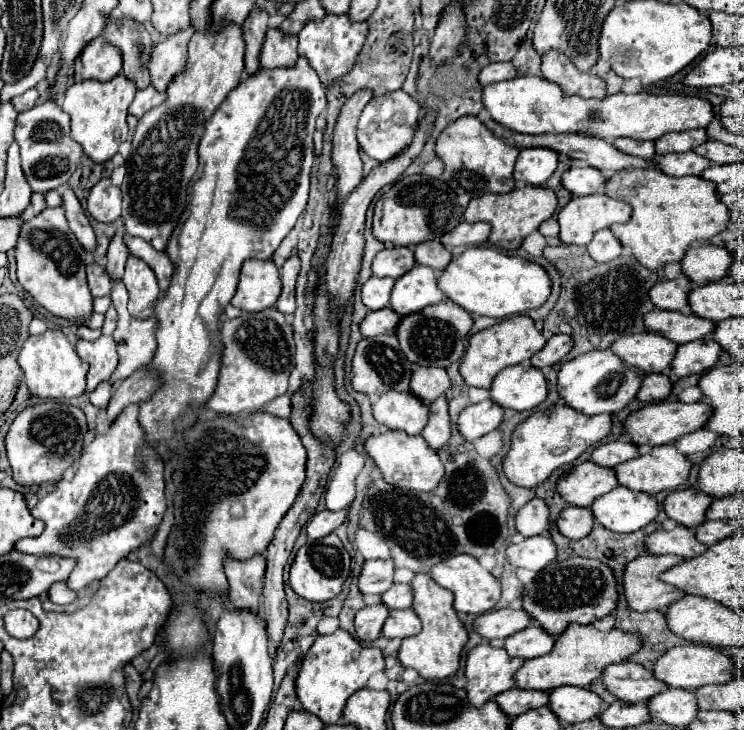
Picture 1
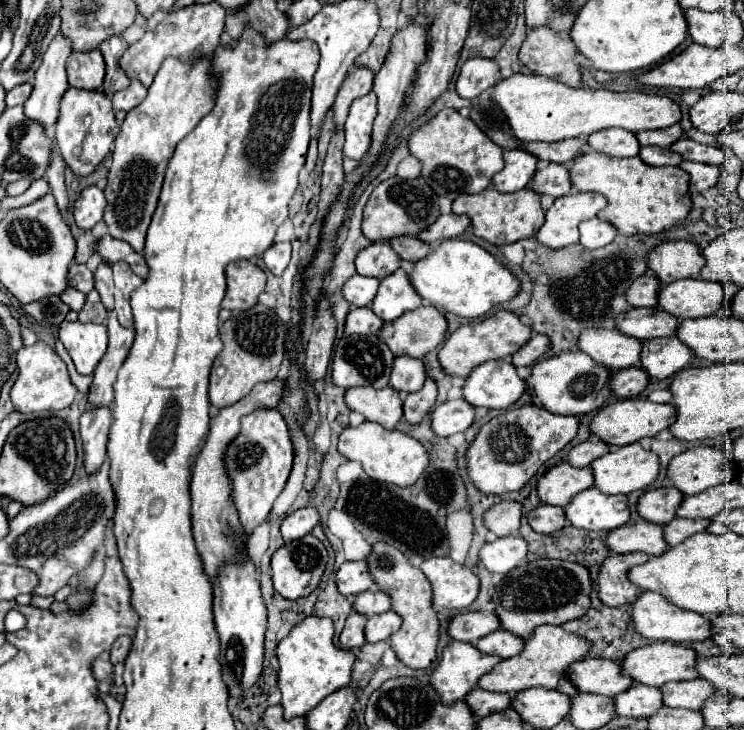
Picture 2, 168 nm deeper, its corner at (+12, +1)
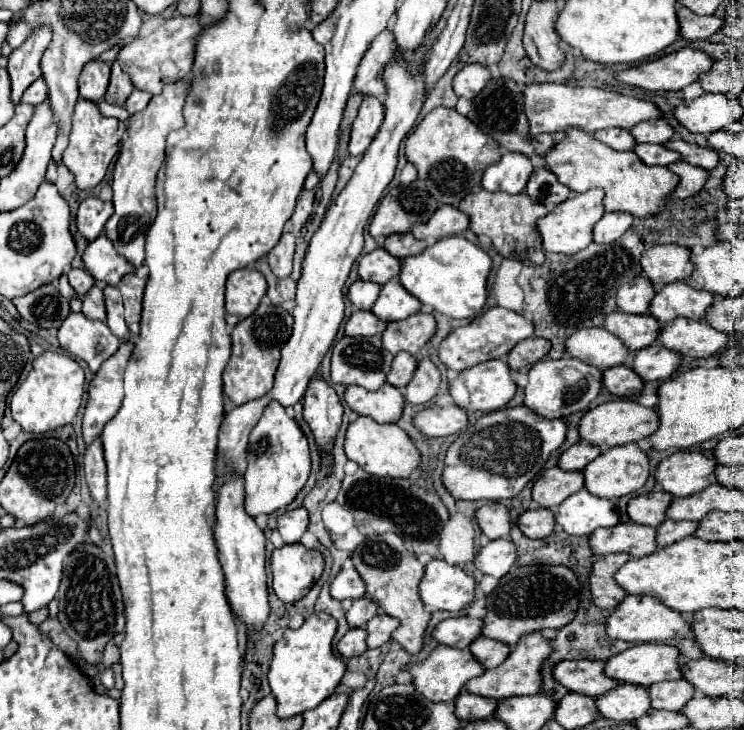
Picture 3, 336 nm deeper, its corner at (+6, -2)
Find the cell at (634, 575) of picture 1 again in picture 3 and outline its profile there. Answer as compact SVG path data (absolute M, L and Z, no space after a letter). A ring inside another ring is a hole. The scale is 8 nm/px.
M606 554L596 558L590 570L590 592L592 602L602 610L614 610L626 592L614 582L614 572L628 562L628 554Z

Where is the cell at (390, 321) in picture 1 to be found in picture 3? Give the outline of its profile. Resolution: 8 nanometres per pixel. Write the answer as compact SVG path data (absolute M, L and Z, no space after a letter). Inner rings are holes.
M356 310L348 318L344 332L346 332L346 336L378 336L378 334L382 334L384 328L386 328L386 324L380 318L376 318L372 312Z

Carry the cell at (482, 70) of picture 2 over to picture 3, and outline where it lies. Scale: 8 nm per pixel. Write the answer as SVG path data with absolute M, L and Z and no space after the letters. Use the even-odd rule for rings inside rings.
M468 64L464 66L456 76L454 76L454 92L456 96L464 96L468 100L472 100L484 86L486 82L492 78L490 70L482 64Z

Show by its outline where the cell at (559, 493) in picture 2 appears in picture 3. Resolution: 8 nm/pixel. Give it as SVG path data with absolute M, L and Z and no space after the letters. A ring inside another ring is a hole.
M554 466L534 482L532 500L542 508L554 510L562 500L582 488L582 472L564 472L562 468Z

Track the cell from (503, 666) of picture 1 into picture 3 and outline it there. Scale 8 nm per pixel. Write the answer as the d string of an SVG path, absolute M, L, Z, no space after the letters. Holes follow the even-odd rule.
M438 644L438 646L430 652L430 656L428 656L426 660L416 662L416 664L410 664L410 666L406 666L404 670L410 672L412 684L416 686L416 690L418 690L424 698L428 698L430 702L452 702L452 700L460 694L462 686L464 686L470 678L480 676L480 674L484 672L484 668L478 666L478 660L470 654L468 648L466 648L466 650L454 650L454 648L448 648L448 646L442 646L442 644Z

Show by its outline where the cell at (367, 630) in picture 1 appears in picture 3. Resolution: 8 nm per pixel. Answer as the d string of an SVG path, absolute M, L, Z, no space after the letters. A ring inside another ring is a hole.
M350 628L344 638L338 642L338 652L342 658L354 658L366 652L366 630L364 628Z

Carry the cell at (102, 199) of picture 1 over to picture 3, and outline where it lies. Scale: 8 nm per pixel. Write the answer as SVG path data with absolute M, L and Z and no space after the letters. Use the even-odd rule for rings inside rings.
M86 198L80 202L76 212L76 228L78 232L92 242L102 232L106 220L114 214L112 202L104 202L100 198Z

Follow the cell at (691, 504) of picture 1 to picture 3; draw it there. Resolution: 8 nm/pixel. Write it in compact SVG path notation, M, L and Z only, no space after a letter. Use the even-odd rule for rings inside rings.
M658 490L658 492L650 492L650 494L642 494L642 496L636 496L628 502L628 516L632 522L636 524L646 524L646 522L652 522L652 524L646 524L646 526L658 526L664 522L666 518L666 508L670 506L672 502L672 496Z

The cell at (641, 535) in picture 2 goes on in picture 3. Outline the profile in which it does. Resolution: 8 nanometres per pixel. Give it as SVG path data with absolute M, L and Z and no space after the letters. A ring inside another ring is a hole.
M626 522L626 524L616 524L612 528L598 528L594 534L590 534L588 542L592 554L596 556L626 552L634 558L640 558L656 550L654 534L656 530L652 526Z

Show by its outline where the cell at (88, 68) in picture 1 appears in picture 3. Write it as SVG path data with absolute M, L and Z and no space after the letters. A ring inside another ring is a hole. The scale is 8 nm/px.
M88 62L84 68L82 68L82 74L80 74L80 96L84 100L92 100L92 102L98 102L106 88L108 88L108 82L110 82L110 64L106 62Z

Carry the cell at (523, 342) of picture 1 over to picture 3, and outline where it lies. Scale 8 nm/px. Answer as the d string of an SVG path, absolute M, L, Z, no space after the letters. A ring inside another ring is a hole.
M492 306L490 310L486 310L484 314L476 316L470 324L460 326L456 330L452 330L440 344L438 354L440 360L454 372L466 370L470 366L476 366L480 362L492 360L492 358L502 358L506 356L520 340L526 340L534 334L534 324L532 320L528 320L526 316L500 308L500 306Z

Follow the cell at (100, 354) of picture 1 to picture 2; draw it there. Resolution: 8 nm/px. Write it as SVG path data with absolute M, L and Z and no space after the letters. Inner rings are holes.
M68 323L60 325L60 341L70 353L76 371L80 375L92 375L98 361L104 357L108 347L108 335L104 325L96 323Z

